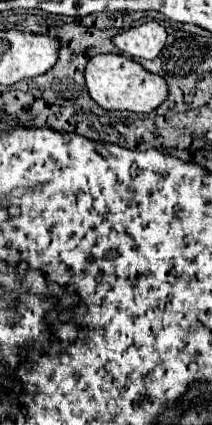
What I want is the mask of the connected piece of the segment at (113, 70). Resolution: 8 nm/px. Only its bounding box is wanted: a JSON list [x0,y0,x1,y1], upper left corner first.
[85,55,167,113]

